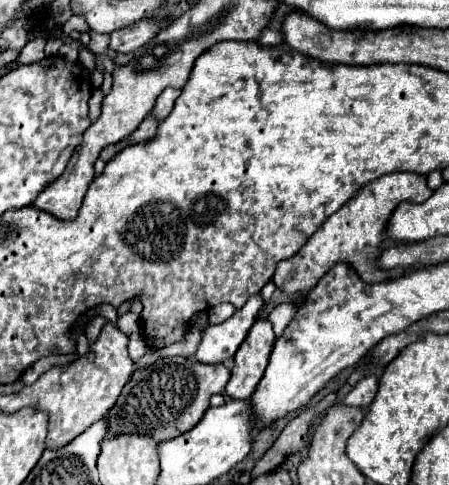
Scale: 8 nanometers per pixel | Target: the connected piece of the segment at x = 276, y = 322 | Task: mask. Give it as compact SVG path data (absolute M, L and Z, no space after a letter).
M282 303L268 315L267 319L272 323L276 336L280 336L280 334L282 334L282 330L286 328L286 324L294 318L296 310L298 310L298 305Z

